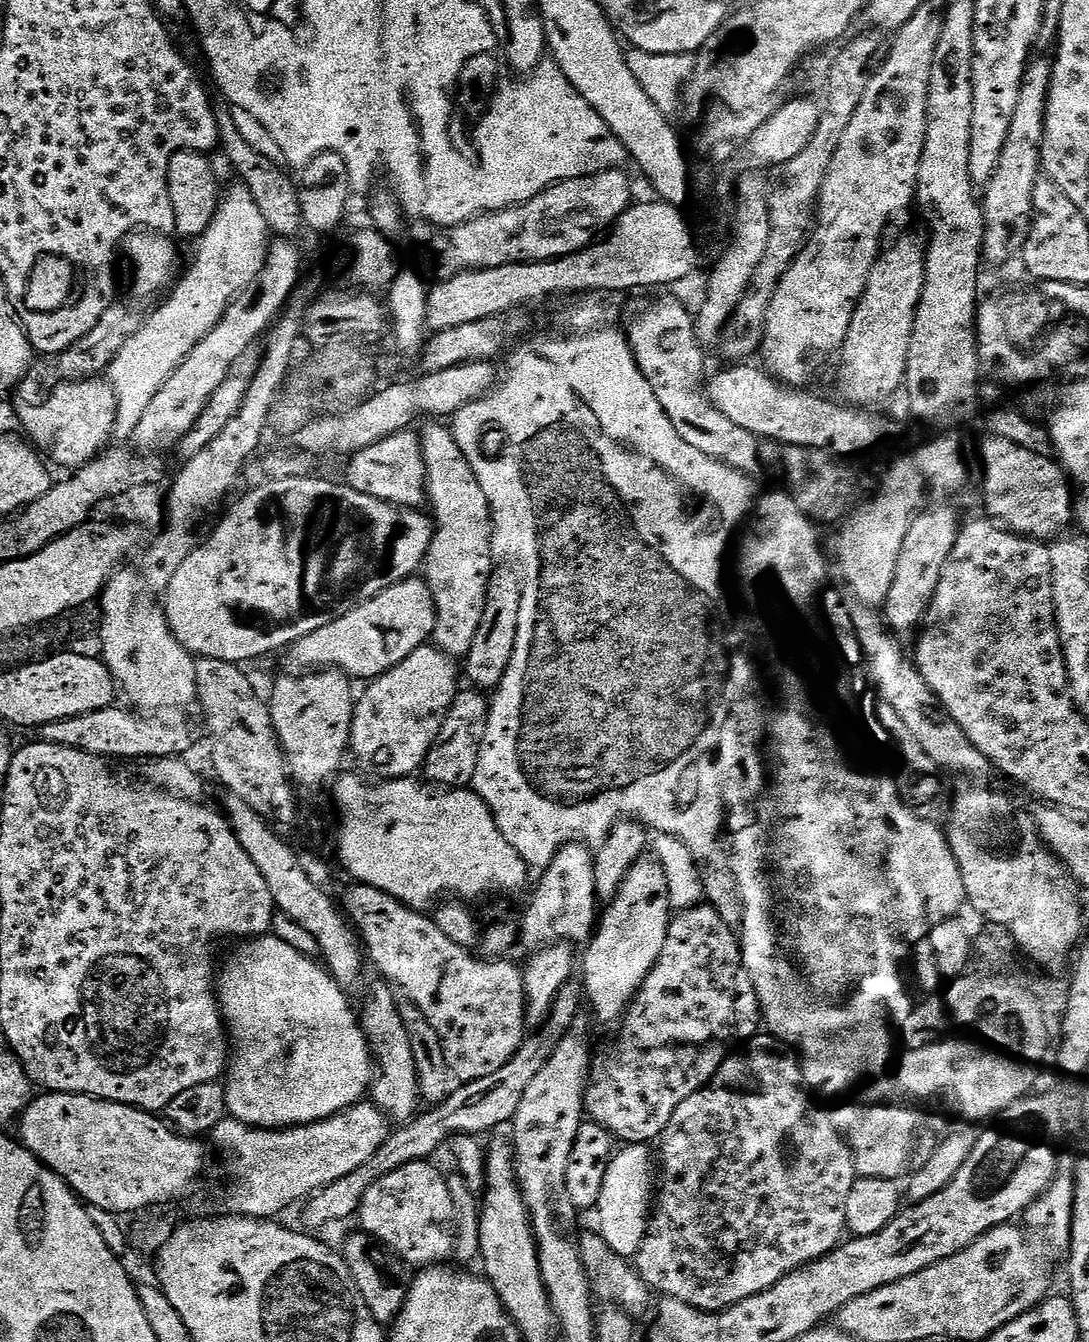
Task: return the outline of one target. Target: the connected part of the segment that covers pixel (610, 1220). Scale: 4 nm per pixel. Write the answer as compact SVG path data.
M629 1144L621 1147L608 1164L606 1182L602 1182L602 1194L595 1207L595 1211L600 1212L598 1235L604 1239L606 1246L610 1246L610 1250L614 1250L614 1254L635 1258L640 1252L640 1243L648 1235L648 1222L653 1207L653 1149L646 1144Z

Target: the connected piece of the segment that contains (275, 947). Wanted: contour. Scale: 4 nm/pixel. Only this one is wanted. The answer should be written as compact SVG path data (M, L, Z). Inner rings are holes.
M265 934L253 939L245 948L240 948L224 964L224 969L218 972L218 1003L220 1015L224 1021L226 1035L230 1041L230 1063L226 1069L226 1083L224 1097L228 1103L228 1112L243 1124L263 1128L265 1130L283 1130L289 1126L303 1126L314 1124L341 1112L344 1108L351 1108L361 1099L360 1096L369 1091L374 1079L374 1061L370 1055L367 1040L364 1039L364 1029L360 1027L357 1013L352 1013L348 1005L346 992L336 984L336 981L315 959L298 954L292 946L286 946L277 936Z

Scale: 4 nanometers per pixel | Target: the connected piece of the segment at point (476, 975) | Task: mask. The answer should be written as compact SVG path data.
M359 882L349 885L344 892L343 915L350 921L367 959L372 959L377 970L385 976L381 977L393 989L401 988L405 996L403 999L413 1004L436 1031L444 1055L444 1066L449 1073L455 1079L457 1076L457 1081L467 1082L486 1078L506 1066L526 1037L523 971L504 958L479 964L471 951L465 951L442 934L435 919L428 917L427 920L423 911L409 908L383 887L375 888Z

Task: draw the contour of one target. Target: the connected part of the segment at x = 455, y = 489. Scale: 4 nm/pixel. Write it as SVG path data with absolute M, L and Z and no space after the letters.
M428 422L424 429L419 429L422 458L426 466L427 503L434 517L434 531L428 555L422 561L423 579L428 581L432 591L432 601L436 607L436 625L431 634L435 647L453 658L467 657L470 646L474 646L474 634L478 634L478 622L482 622L482 610L486 606L488 584L492 581L494 557L492 554L492 511L482 490L482 482L474 474L466 454L458 446L451 427L444 422Z

